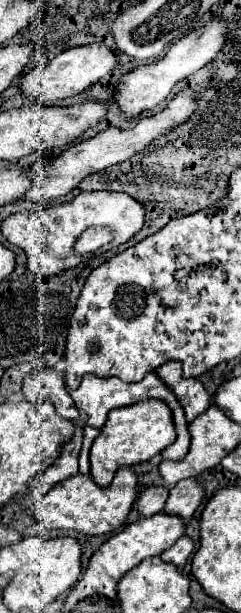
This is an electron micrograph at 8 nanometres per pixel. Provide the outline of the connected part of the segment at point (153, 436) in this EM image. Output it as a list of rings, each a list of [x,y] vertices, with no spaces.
[[[144,400],[126,408],[114,408],[90,448],[90,476],[98,486],[108,486],[122,466],[134,466],[160,454],[176,440],[172,412],[160,400]]]

